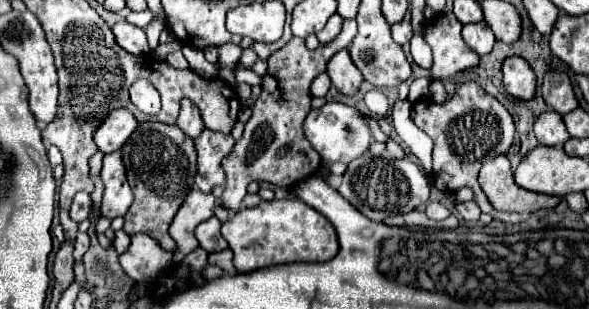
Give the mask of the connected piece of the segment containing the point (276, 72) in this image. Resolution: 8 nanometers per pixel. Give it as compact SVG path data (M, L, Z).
M343 20L341 34L331 40L331 44L323 44L317 50L309 50L305 40L293 36L279 52L273 52L267 60L267 72L261 78L261 94L253 104L253 114L245 124L243 138L235 142L233 152L223 160L223 170L227 174L227 186L223 188L221 204L233 212L237 212L243 196L247 194L247 184L253 180L265 180L275 186L293 188L299 180L307 180L317 174L321 166L321 156L311 148L307 138L303 136L301 124L311 110L311 82L317 74L325 70L329 58L351 44L357 32L355 20Z

